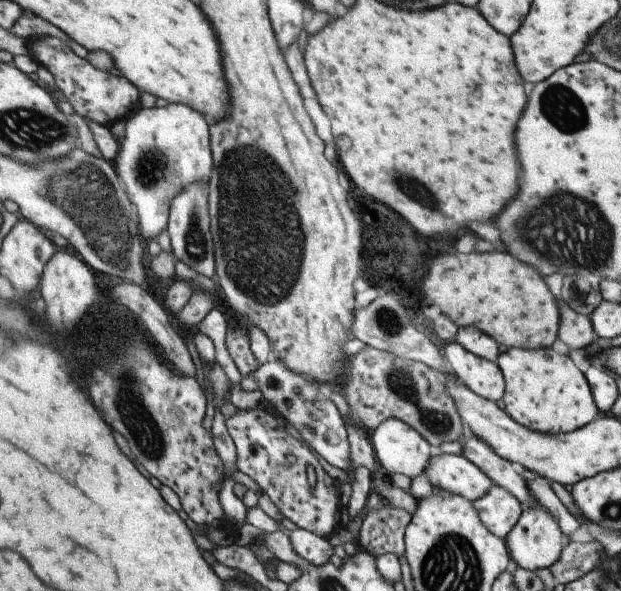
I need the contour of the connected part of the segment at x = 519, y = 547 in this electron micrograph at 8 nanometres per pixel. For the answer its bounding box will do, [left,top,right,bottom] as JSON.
[504,506,565,571]

